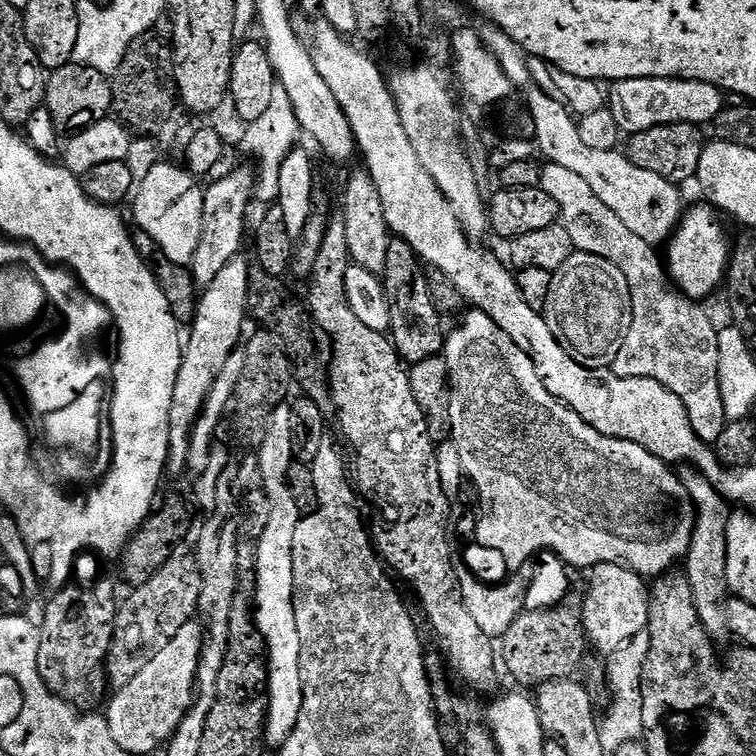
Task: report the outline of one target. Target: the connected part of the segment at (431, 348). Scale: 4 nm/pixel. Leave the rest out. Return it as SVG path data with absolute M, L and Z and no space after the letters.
M392 238L388 242L388 254L382 281L390 308L390 339L397 354L405 365L411 366L426 358L445 351L445 317L436 308L430 294L430 282L427 281L426 265L407 241Z

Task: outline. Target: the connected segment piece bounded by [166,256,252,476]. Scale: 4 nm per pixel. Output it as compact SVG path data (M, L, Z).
M244 256L232 259L218 272L214 282L208 284L197 301L196 316L190 326L181 353L178 378L175 379L170 404L170 442L166 457L167 471L180 475L192 458L192 434L197 419L208 400L209 392L226 362L237 351L236 346L243 339L242 328L248 319L249 274L252 269Z

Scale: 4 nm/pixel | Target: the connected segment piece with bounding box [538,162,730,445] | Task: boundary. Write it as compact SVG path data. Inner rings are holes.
M551 162L545 163L540 169L540 183L538 185L550 198L554 198L560 207L562 223L566 230L570 230L570 238L576 243L581 252L601 255L616 263L629 280L630 294L633 298L633 321L622 348L610 361L610 370L622 378L650 378L657 380L670 391L682 398L691 418L694 430L704 443L715 445L717 438L727 427L730 417L724 409L724 399L720 389L720 333L718 324L712 321L712 316L703 308L703 303L693 297L684 295L679 287L670 279L670 273L653 245L646 243L622 218L602 202L602 198L592 189L590 182L576 174L574 170L566 170L566 166L558 166Z

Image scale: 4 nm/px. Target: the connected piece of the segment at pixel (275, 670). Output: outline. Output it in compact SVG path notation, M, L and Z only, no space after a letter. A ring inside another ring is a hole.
M288 508L288 516L284 516L284 520L266 520L260 544L258 542L255 545L257 574L254 597L255 631L264 635L264 643L268 646L268 719L264 725L264 736L276 746L282 746L290 738L304 701L304 679L300 673L300 635L296 618L292 614L280 616L284 608L286 612L292 607L294 580L288 580L288 544L294 544L292 520L302 518L292 516L293 509Z

